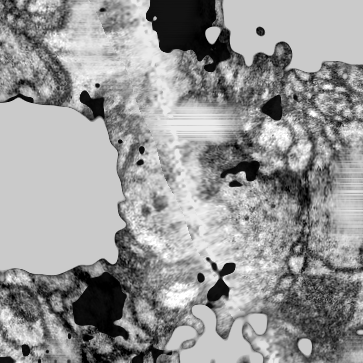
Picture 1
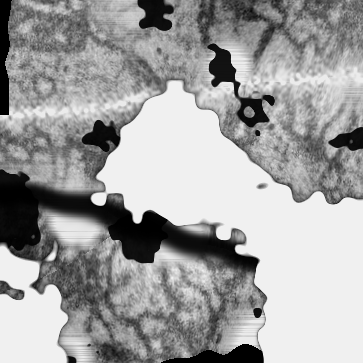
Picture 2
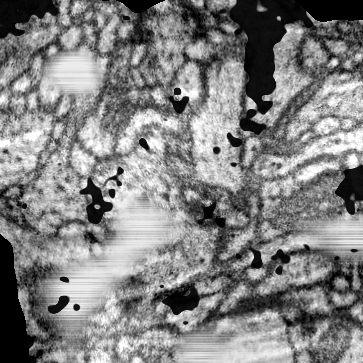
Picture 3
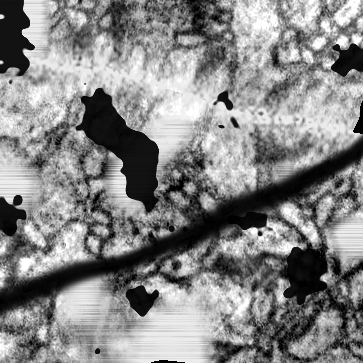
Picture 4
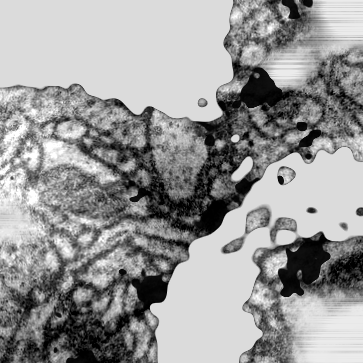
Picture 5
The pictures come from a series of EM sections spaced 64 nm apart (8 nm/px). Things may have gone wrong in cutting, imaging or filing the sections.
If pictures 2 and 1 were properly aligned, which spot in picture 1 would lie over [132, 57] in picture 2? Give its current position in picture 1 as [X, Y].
[43, 41]

